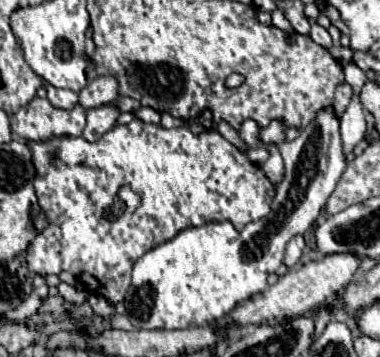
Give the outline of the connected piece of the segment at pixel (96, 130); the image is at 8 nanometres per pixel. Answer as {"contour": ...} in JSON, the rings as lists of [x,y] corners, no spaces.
{"contour":[[[104,104],[98,108],[88,110],[88,124],[84,128],[84,138],[88,142],[96,142],[102,134],[112,130],[116,126],[116,118],[120,116],[120,110],[116,104]]]}

